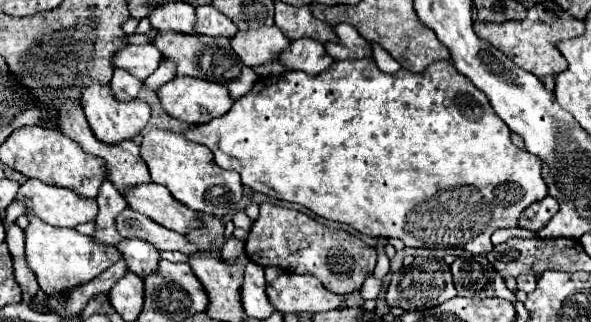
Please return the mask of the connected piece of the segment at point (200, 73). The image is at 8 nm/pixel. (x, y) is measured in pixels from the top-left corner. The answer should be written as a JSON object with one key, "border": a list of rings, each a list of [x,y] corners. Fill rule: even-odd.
{"border":[[[158,33],[152,41],[164,55],[164,59],[174,59],[178,63],[178,75],[212,79],[224,85],[230,91],[230,97],[236,101],[244,97],[256,83],[258,75],[252,67],[244,65],[230,47],[226,37],[206,37],[206,35],[186,35],[186,33]]]}

